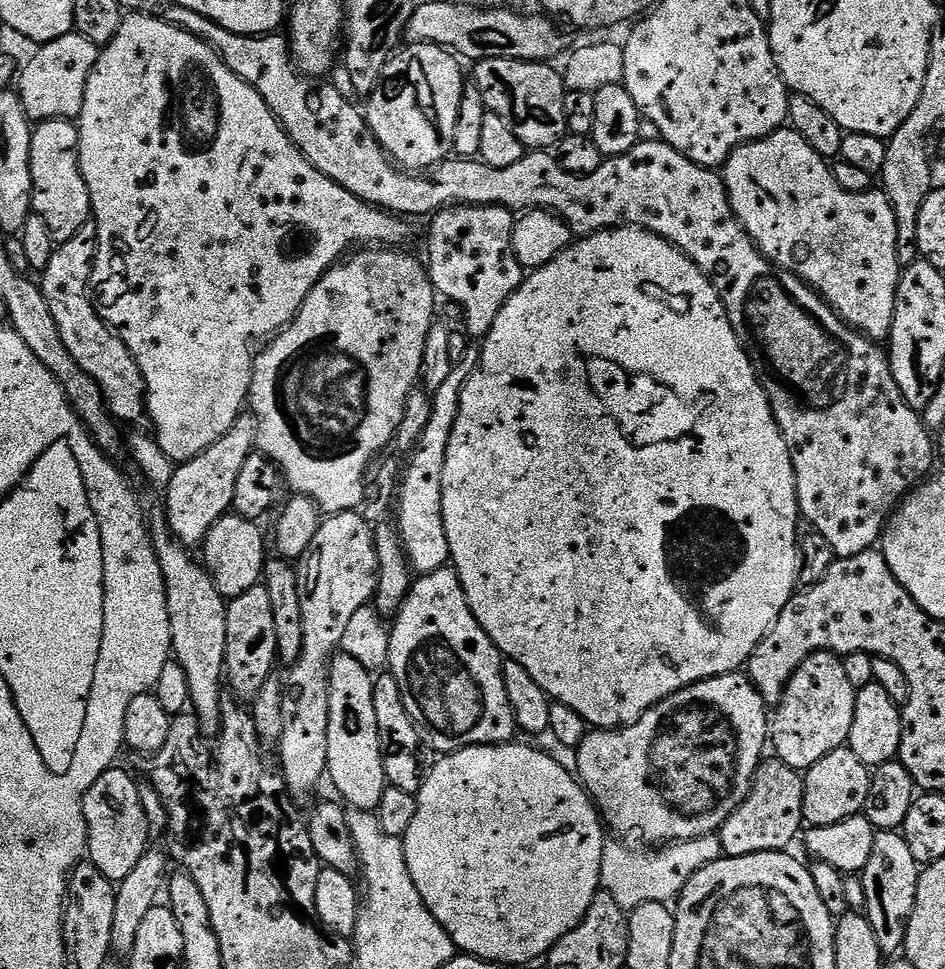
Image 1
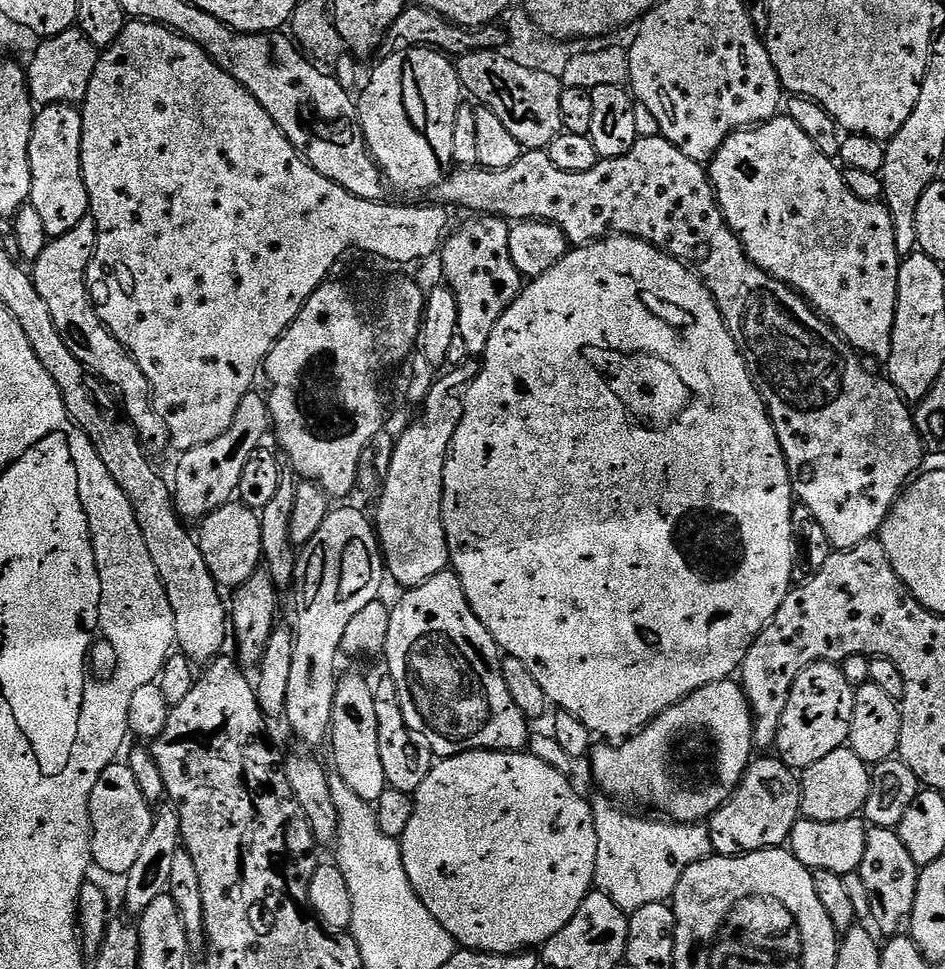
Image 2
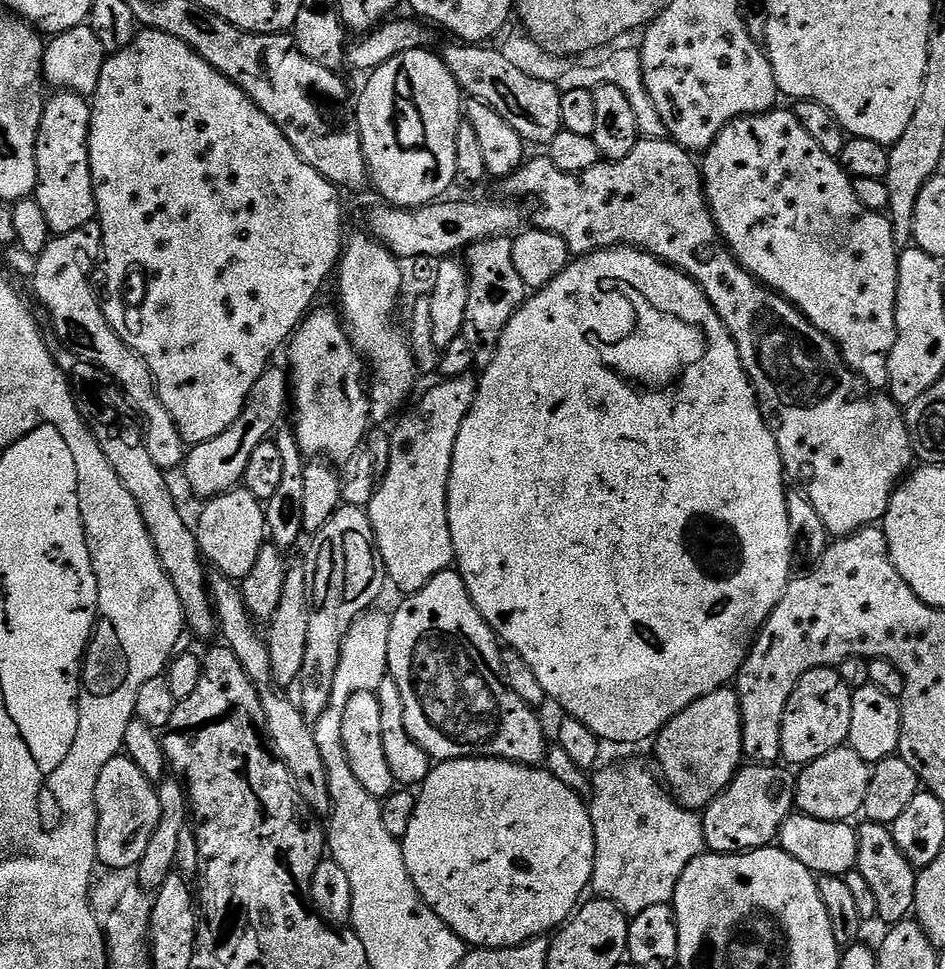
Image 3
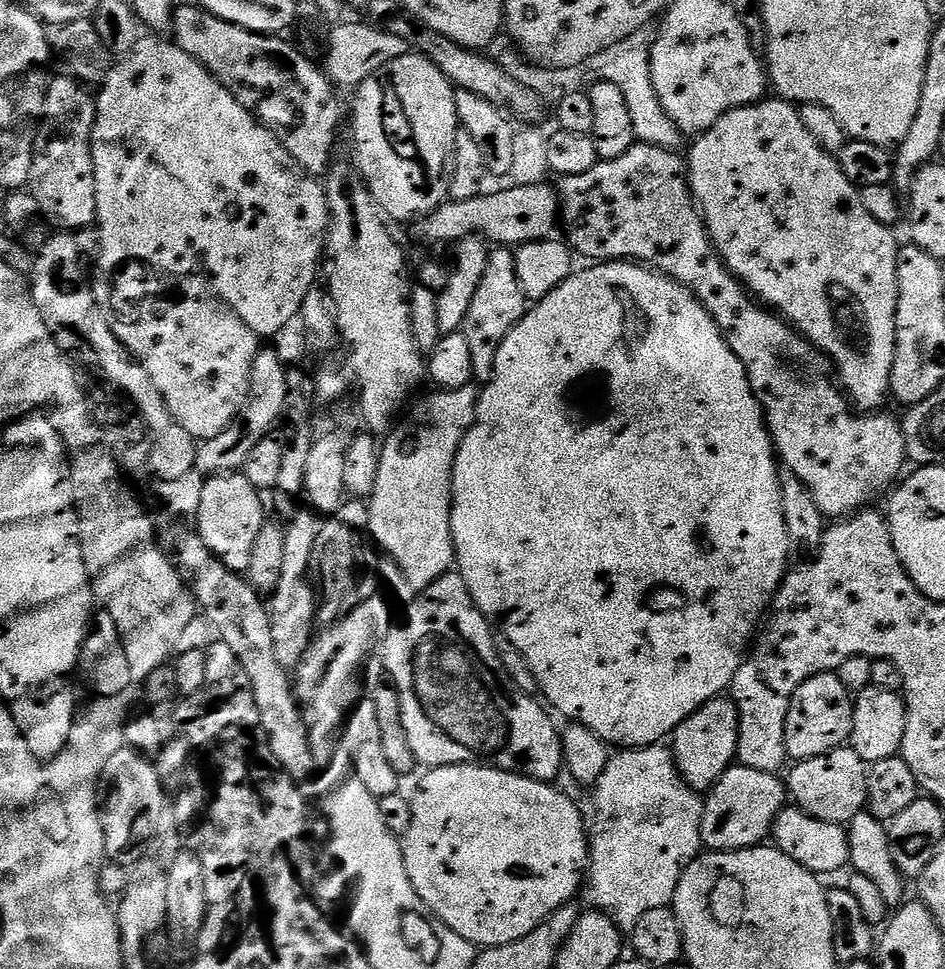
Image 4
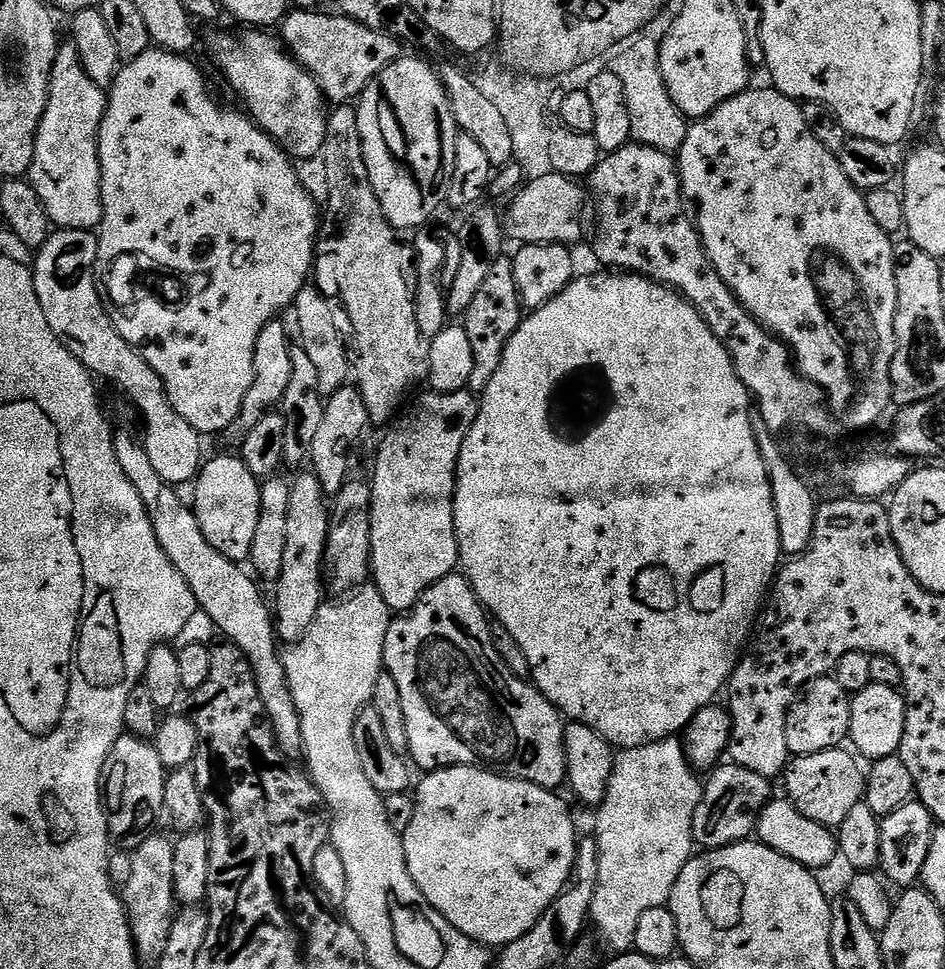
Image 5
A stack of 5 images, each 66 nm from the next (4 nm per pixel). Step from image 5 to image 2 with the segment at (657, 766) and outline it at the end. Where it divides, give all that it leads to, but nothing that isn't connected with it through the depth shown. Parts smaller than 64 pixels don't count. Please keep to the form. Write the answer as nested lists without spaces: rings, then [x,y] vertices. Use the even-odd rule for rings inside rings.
[[[603,794],[597,797],[591,801],[598,834],[594,884],[627,914],[642,906],[671,901],[682,874],[686,874],[694,862],[713,855],[710,834],[703,823],[677,824],[667,818],[647,820],[644,816],[623,812],[628,810]]]

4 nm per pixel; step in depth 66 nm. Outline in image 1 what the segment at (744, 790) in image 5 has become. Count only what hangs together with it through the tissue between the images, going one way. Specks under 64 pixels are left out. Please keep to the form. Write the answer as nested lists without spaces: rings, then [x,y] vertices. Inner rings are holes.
[[[764,758],[756,767],[750,794],[720,828],[720,846],[724,856],[779,852],[787,849],[787,844],[796,835],[796,839],[801,835],[805,824],[803,775],[797,769],[786,766],[786,762]]]

